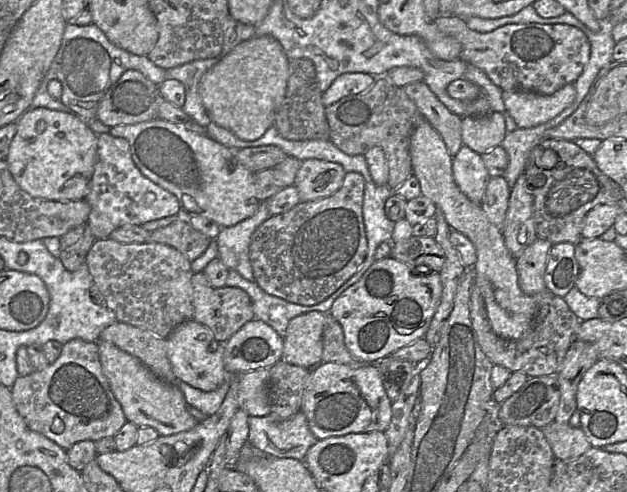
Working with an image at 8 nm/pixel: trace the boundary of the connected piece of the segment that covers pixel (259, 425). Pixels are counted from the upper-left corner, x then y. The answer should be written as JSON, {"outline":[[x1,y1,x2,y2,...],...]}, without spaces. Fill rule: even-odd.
{"outline":[[302,411,282,422,275,422,269,415,264,417,249,416,248,426,248,444,268,456,304,461,309,448,318,441,311,432,307,418]]}

